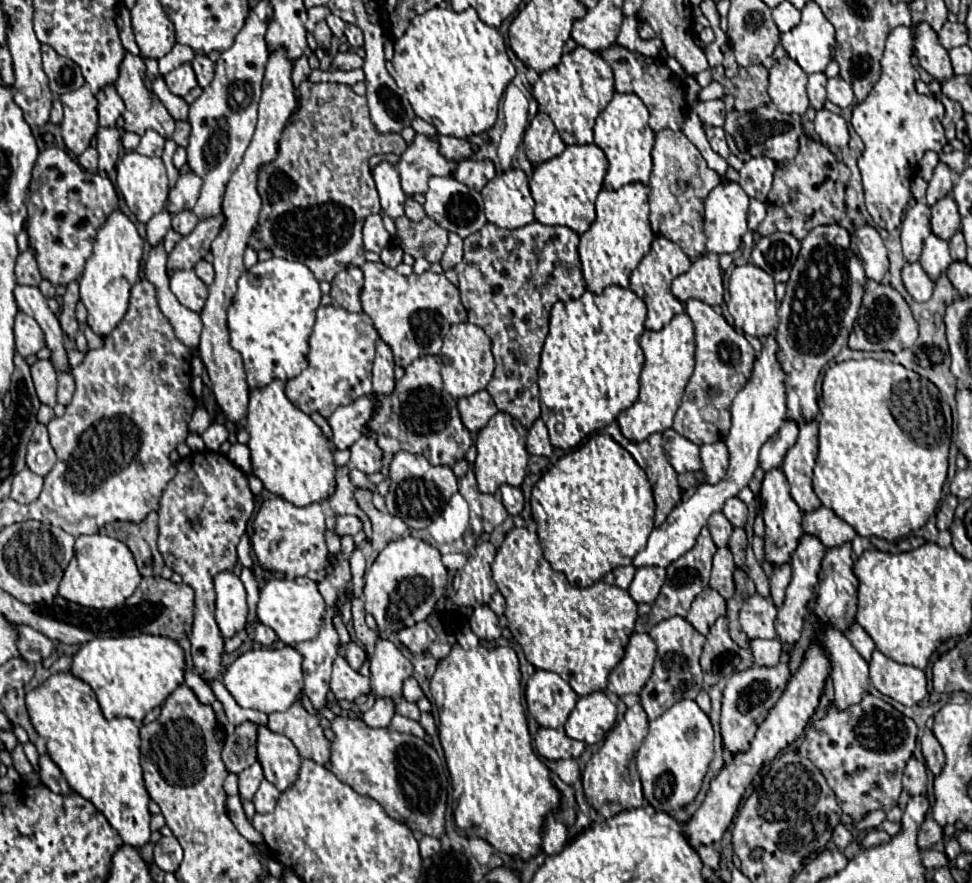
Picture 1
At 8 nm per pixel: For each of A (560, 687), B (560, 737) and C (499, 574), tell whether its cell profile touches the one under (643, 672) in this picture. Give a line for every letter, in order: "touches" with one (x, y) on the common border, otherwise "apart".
A: apart
B: apart
C: touches (619, 661)

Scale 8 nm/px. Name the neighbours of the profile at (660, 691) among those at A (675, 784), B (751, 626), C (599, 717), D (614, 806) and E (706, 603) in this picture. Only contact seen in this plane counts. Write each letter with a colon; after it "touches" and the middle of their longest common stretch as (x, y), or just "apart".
A: touches (672, 706)
B: apart
C: apart
D: touches (644, 710)
E: touches (694, 627)

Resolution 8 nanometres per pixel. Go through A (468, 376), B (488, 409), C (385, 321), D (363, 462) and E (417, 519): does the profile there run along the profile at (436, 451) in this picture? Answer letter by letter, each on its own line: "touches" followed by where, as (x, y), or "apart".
A: touches (442, 379)
B: touches (461, 419)
C: touches (418, 358)
D: touches (377, 439)
E: touches (423, 456)

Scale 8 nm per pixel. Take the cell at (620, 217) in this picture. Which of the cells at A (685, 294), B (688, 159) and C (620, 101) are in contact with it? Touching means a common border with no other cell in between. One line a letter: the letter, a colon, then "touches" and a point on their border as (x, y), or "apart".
A: apart
B: touches (648, 212)
C: touches (625, 185)

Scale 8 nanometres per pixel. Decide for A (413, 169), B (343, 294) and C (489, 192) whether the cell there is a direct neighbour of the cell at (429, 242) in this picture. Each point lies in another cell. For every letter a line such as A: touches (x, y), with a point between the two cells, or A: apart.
A: apart
B: apart
C: apart

